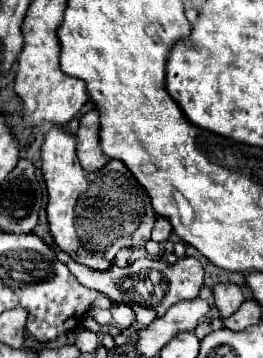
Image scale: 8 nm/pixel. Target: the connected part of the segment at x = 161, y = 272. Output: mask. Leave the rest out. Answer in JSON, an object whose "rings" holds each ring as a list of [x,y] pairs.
{"rings":[[[138,258],[126,268],[110,266],[106,272],[94,272],[86,266],[80,266],[78,262],[68,262],[68,270],[86,286],[94,288],[98,292],[104,292],[114,302],[124,302],[136,312],[136,322],[140,328],[146,328],[154,318],[166,314],[170,306],[174,306],[180,300],[192,300],[198,298],[198,292],[204,284],[204,268],[196,258],[180,258],[174,264],[158,262],[152,258]]]}

